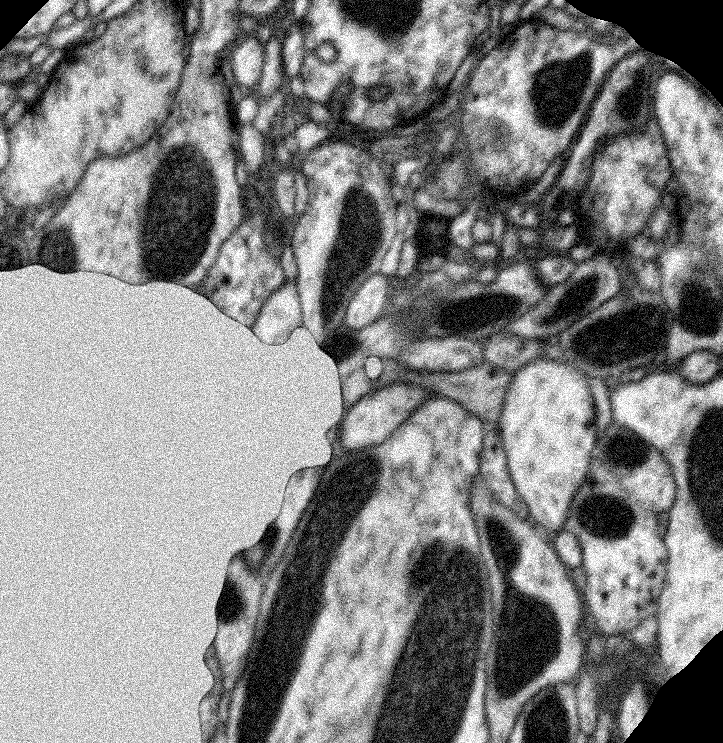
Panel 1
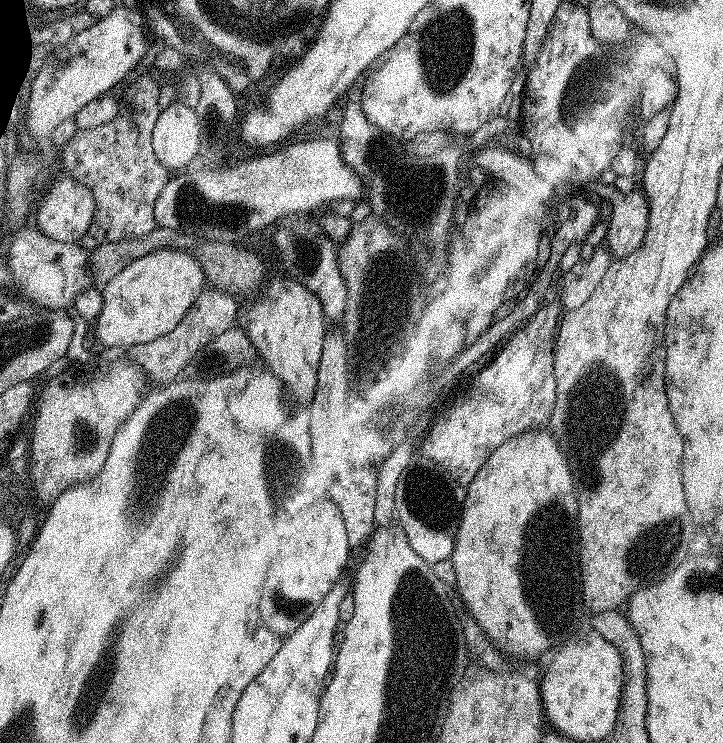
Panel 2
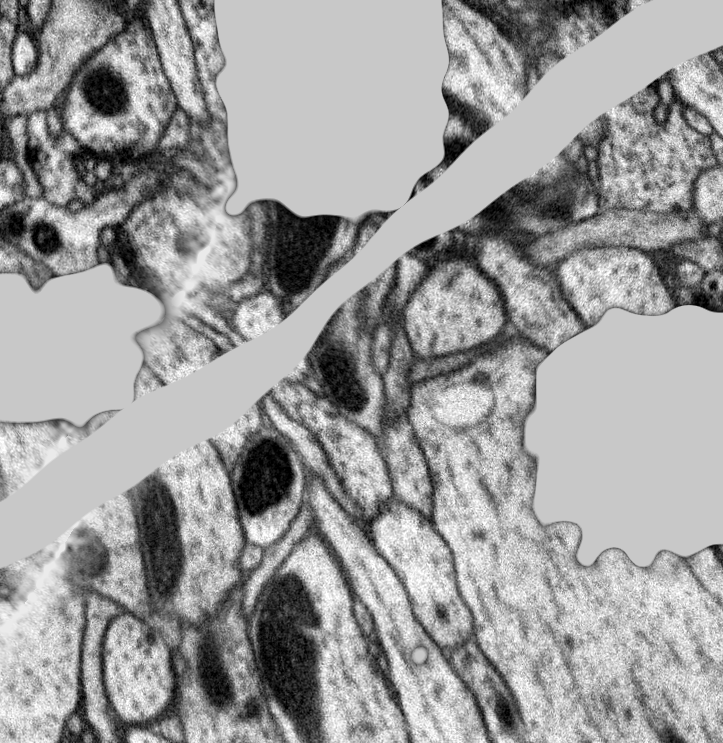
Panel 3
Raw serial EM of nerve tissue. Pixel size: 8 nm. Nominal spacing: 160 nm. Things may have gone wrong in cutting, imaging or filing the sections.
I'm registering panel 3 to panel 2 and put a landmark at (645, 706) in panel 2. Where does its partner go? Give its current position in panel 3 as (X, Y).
(88, 679)

